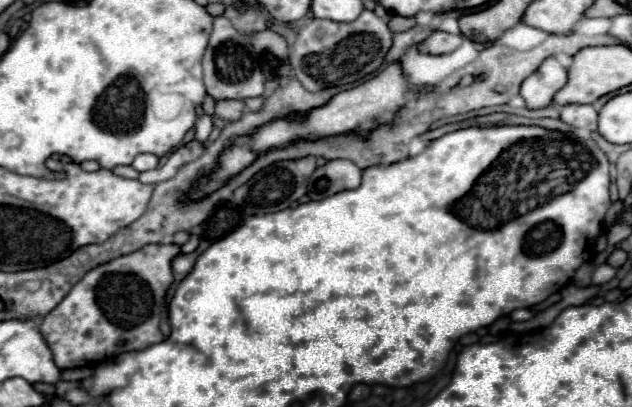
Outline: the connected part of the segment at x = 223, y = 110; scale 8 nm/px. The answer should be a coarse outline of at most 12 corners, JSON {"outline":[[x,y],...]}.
{"outline":[[242,100],[216,102],[216,116],[236,122],[244,114]]}

